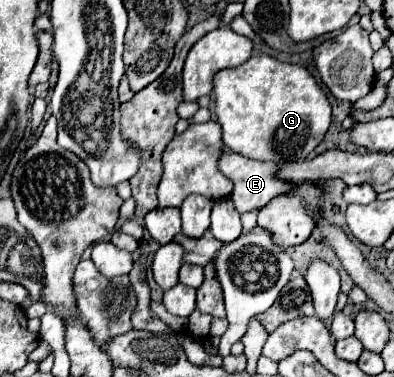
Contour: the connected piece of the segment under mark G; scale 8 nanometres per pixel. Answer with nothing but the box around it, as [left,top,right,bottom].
[214,54,330,164]

